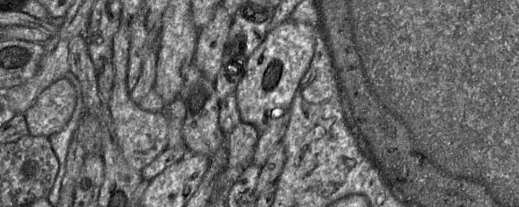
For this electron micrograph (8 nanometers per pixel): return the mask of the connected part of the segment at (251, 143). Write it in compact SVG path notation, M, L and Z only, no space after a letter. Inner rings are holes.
M240 122L226 135L228 152L227 167L248 167L252 164L255 147L259 139L258 130L251 124Z

